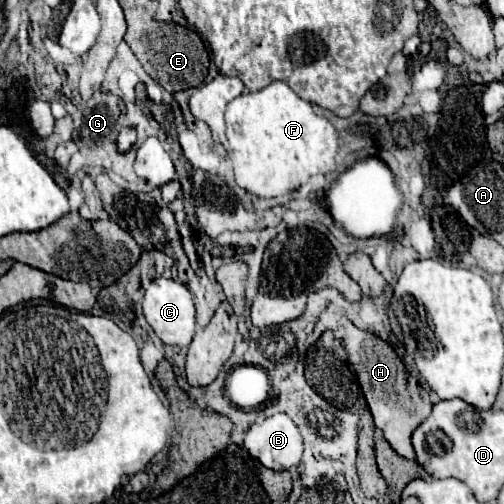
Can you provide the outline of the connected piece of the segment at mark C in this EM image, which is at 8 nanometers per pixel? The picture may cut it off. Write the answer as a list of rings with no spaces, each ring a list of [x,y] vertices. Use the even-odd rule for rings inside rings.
[[[158,278],[152,282],[152,286],[146,290],[144,302],[142,302],[142,310],[144,316],[148,320],[148,324],[154,328],[156,336],[170,346],[188,346],[196,334],[196,312],[194,312],[194,302],[192,302],[192,294],[190,290],[176,282],[176,280],[166,280],[166,278]]]

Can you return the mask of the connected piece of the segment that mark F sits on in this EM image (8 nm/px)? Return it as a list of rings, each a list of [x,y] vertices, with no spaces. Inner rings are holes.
[[[280,80],[258,92],[244,92],[228,104],[226,136],[238,186],[260,198],[282,196],[306,184],[314,174],[336,170],[336,128],[324,116],[316,116],[312,104]]]

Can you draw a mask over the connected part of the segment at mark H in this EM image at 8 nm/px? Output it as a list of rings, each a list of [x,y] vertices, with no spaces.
[[[344,320],[344,346],[348,352],[348,360],[356,370],[358,382],[362,386],[362,392],[366,396],[368,408],[374,416],[374,424],[376,428],[380,428],[388,440],[388,444],[404,458],[414,460],[414,448],[412,448],[412,432],[416,430],[416,426],[420,426],[420,422],[424,422],[426,416],[420,414],[412,414],[414,406],[412,406],[412,398],[408,394],[408,376],[406,376],[406,368],[400,360],[400,356],[394,352],[394,348],[384,342],[380,336],[372,334],[372,332],[364,332],[360,328],[356,328],[350,320]]]

